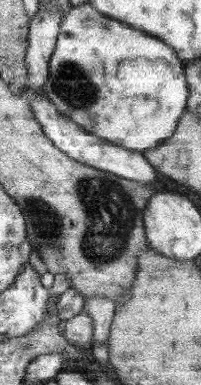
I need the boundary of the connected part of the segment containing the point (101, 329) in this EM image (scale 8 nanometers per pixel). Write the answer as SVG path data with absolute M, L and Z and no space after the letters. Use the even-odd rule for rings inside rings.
M96 296L96 298L84 301L81 312L88 314L94 320L93 347L103 345L108 341L114 310L116 310L116 305L108 298Z

